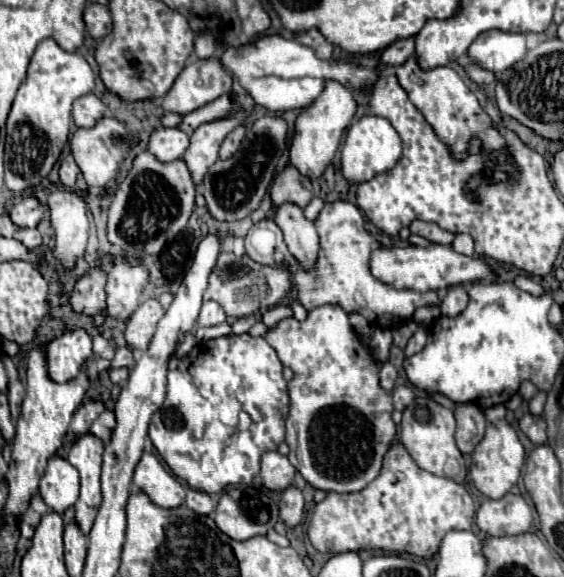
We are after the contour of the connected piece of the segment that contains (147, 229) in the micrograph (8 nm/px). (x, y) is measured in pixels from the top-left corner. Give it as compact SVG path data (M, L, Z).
M143 151L135 157L129 175L119 183L115 199L109 207L107 237L127 255L153 255L173 239L189 221L195 207L197 187L183 159L159 163L155 155Z

